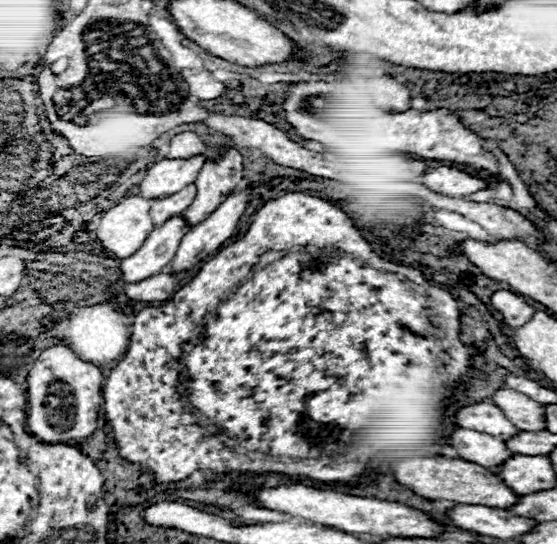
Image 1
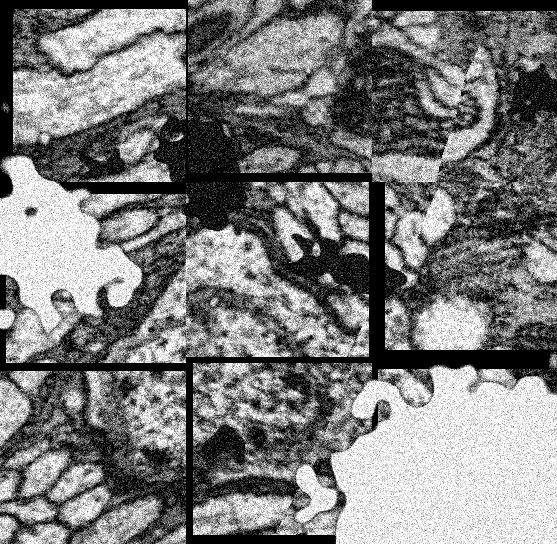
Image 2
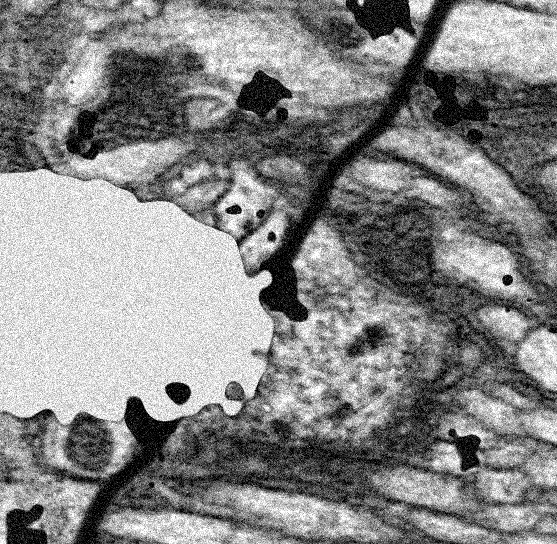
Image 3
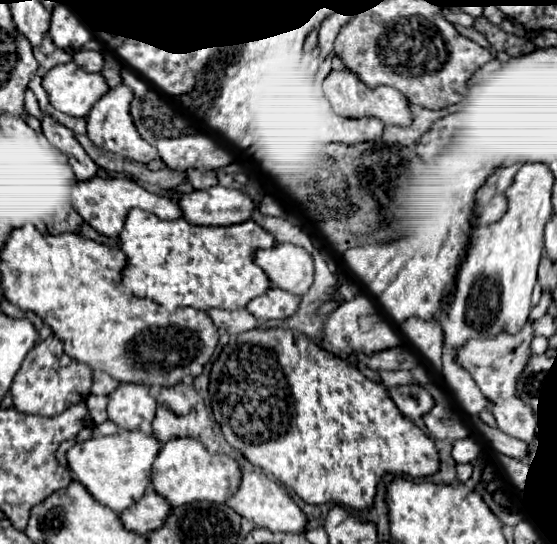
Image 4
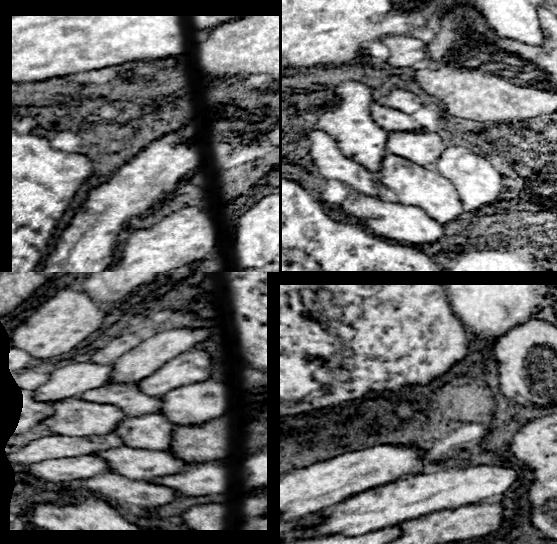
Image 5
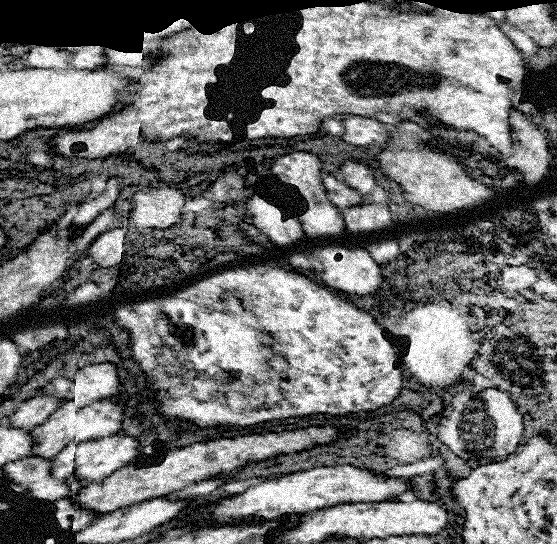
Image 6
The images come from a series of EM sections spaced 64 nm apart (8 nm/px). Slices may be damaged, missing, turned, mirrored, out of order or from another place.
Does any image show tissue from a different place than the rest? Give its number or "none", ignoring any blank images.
4

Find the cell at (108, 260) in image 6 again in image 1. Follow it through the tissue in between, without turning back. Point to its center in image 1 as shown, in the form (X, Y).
(444, 181)

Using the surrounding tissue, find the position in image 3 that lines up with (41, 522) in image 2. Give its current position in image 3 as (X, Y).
(514, 467)

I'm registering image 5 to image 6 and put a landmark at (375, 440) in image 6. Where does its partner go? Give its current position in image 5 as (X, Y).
(434, 403)

